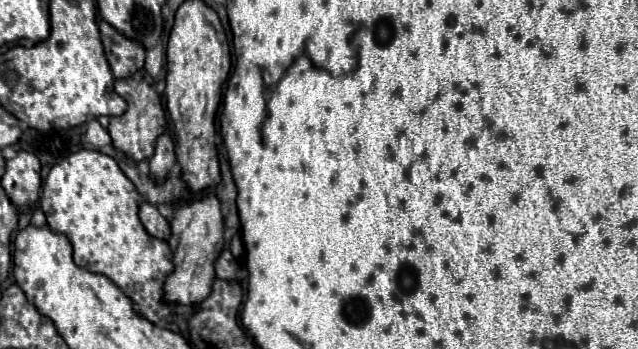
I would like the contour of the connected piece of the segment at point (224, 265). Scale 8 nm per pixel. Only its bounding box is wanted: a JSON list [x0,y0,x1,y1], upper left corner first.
[215,249,247,281]

